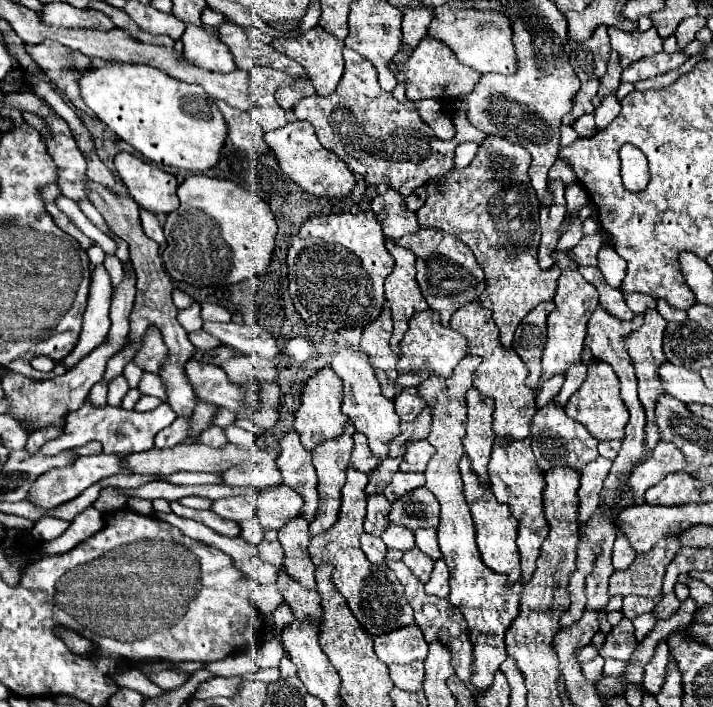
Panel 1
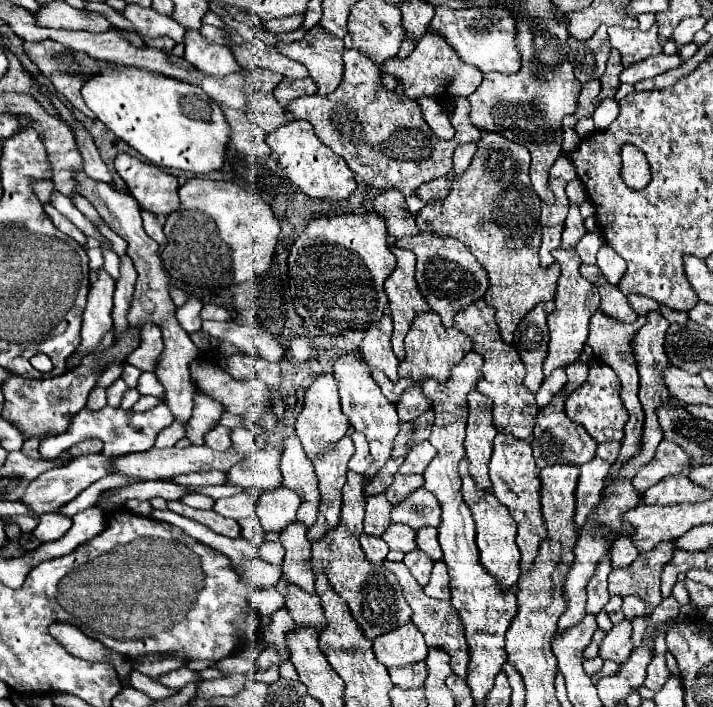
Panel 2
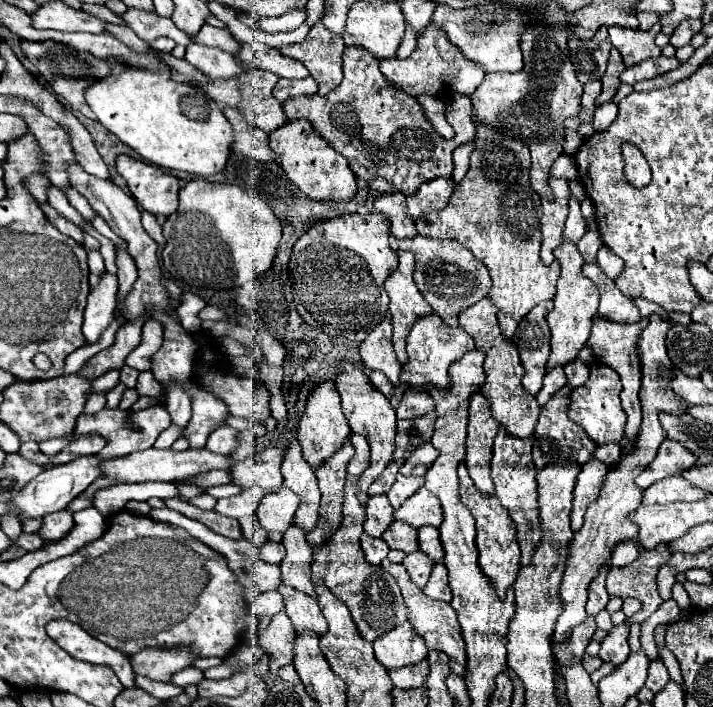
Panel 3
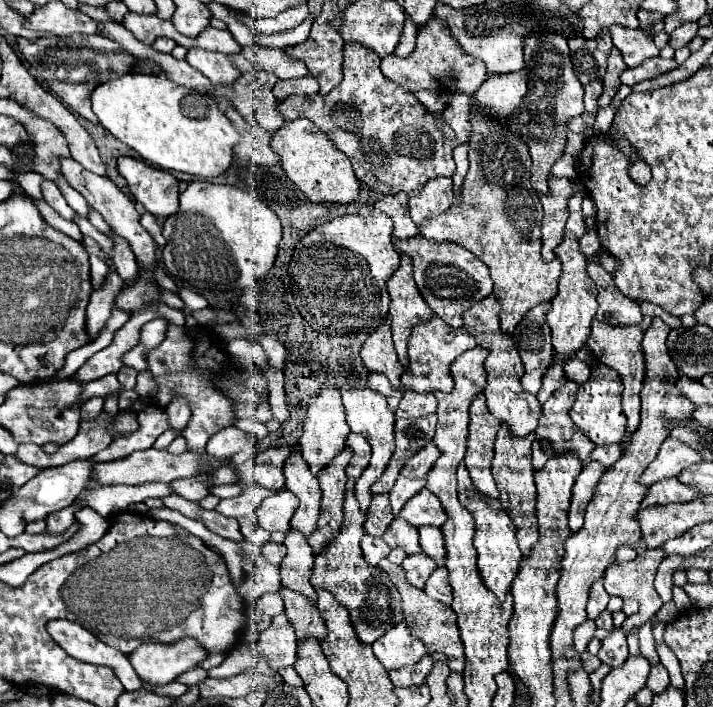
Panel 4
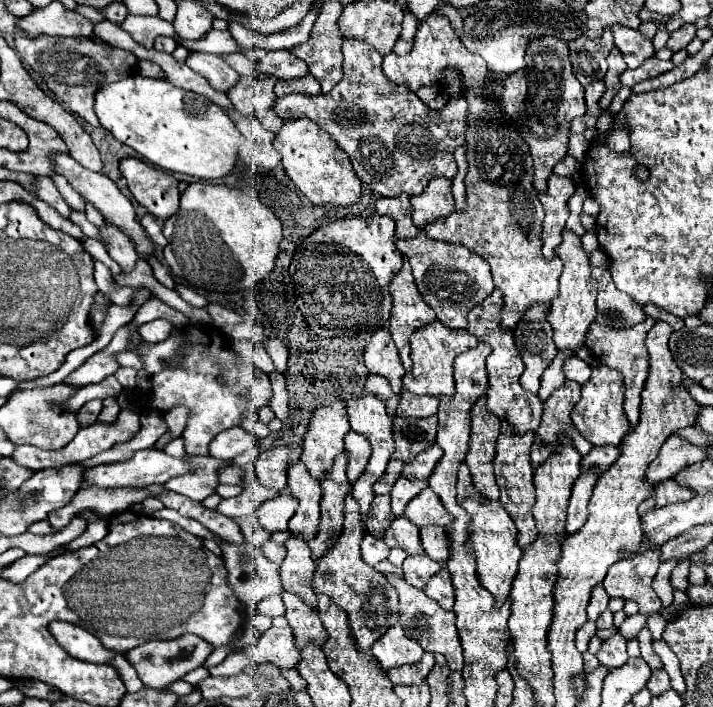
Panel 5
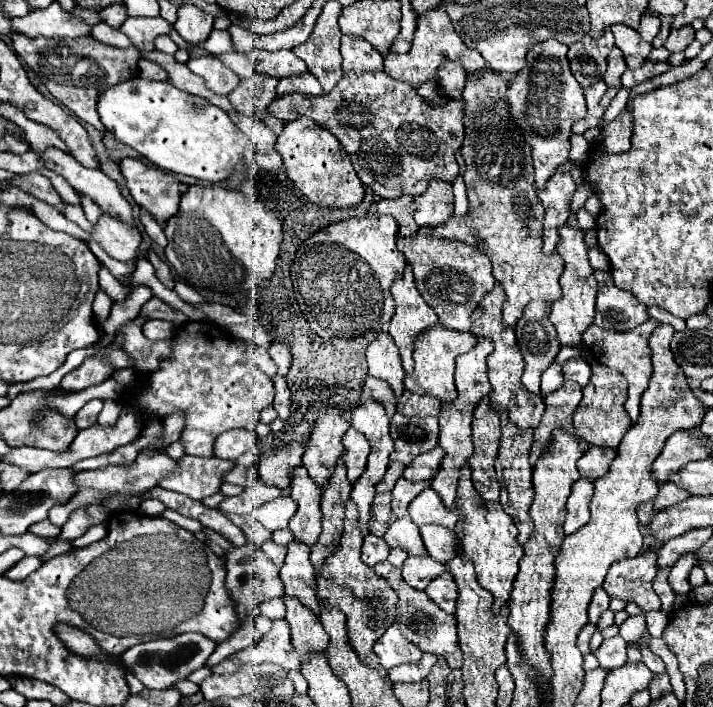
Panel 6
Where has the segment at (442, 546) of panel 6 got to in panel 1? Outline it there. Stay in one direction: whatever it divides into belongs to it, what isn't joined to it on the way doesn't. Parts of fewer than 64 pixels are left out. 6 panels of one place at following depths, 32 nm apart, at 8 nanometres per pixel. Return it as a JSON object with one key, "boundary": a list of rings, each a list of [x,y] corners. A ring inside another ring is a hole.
{"boundary":[[[420,528],[414,534],[416,534],[416,546],[424,554],[428,554],[432,560],[442,558],[442,552],[440,552],[438,540],[436,540],[436,528]]]}

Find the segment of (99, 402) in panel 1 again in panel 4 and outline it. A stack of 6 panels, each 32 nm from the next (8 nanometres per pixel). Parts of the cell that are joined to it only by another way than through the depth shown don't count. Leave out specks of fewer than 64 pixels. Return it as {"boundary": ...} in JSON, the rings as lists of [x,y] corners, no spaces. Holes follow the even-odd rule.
{"boundary":[[[92,398],[88,402],[82,404],[82,412],[80,412],[80,420],[92,420],[102,412],[104,406],[104,398]]]}

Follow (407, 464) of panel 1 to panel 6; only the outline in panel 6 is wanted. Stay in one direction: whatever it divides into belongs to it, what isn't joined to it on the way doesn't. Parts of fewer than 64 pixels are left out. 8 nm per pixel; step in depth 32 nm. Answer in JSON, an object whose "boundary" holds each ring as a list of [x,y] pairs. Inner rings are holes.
{"boundary":[[[436,446],[434,450],[416,456],[416,458],[412,460],[412,464],[406,466],[404,478],[410,480],[410,482],[418,482],[418,480],[432,482],[432,476],[436,476],[436,472],[438,472],[438,468],[440,468],[440,464],[442,464],[444,454],[446,454],[446,452],[444,452],[440,446]]]}

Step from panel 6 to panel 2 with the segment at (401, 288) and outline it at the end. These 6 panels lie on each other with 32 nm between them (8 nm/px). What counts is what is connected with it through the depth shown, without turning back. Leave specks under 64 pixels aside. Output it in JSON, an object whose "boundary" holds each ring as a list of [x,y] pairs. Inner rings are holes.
{"boundary":[[[390,248],[394,256],[398,258],[396,270],[386,278],[384,290],[390,300],[390,314],[394,322],[394,334],[392,334],[392,348],[398,360],[404,360],[404,336],[408,334],[412,320],[416,314],[428,312],[430,306],[426,304],[424,296],[418,292],[416,280],[414,280],[414,264],[416,256],[410,250],[402,248]]]}

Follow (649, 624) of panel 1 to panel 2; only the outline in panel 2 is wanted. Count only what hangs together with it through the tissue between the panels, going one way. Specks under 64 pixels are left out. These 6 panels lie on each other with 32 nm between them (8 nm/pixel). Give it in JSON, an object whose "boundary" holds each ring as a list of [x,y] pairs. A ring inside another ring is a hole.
{"boundary":[[[634,618],[632,620],[632,646],[634,648],[638,648],[642,642],[642,632],[644,632],[644,628],[646,628],[646,624],[648,624],[648,618]]]}

